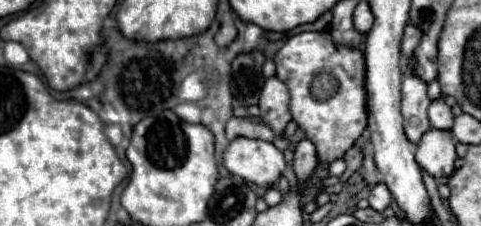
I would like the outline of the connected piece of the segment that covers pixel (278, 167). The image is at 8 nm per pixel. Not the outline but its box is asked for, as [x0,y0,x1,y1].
[222,139,286,185]

